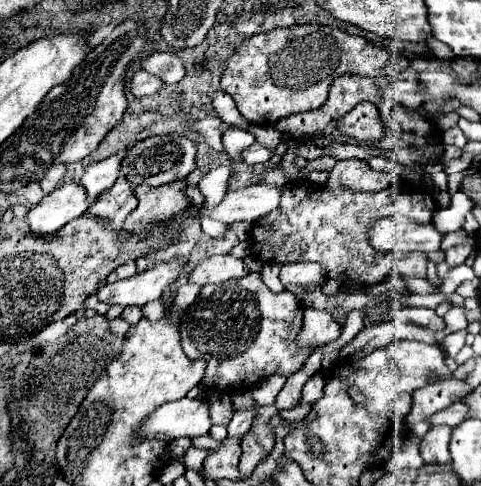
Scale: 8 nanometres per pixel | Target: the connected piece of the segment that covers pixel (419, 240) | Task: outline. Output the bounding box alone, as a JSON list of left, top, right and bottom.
[367,215,443,251]

